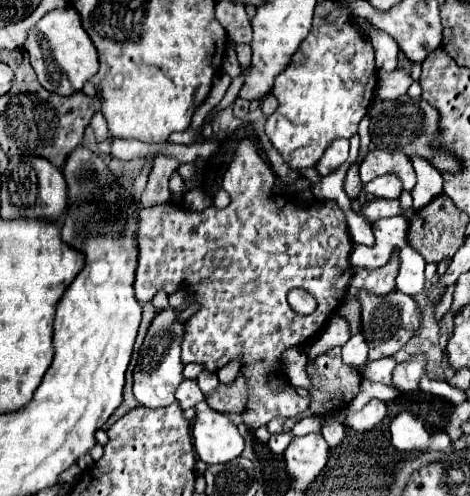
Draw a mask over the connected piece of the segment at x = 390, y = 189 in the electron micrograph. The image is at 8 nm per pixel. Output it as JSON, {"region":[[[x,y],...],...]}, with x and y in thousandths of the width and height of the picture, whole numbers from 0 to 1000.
{"region":[[[813,353],[774,373],[774,389],[791,389],[817,401],[847,401],[855,389],[855,369],[843,353]]]}

